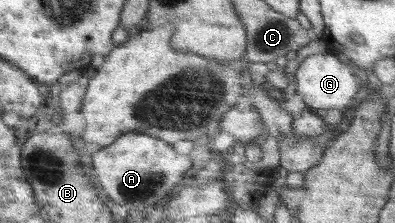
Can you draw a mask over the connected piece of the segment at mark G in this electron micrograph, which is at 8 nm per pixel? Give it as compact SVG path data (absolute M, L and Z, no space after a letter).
M331 51L308 56L300 64L294 64L292 72L296 78L296 93L302 96L302 100L309 108L325 108L326 110L336 108L342 111L344 108L349 108L362 86L362 80L354 76L350 65L342 64L338 56L332 56Z

